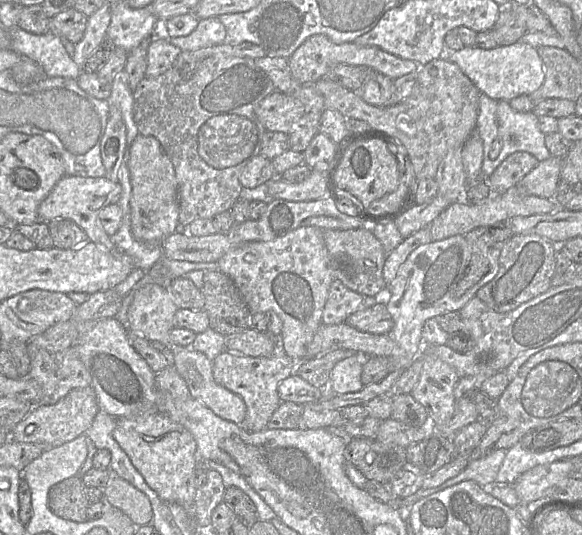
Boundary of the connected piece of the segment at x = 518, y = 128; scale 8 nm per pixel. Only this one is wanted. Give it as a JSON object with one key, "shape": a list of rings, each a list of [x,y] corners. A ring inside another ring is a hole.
{"shape":[[[482,93],[480,96],[479,114],[476,133],[483,141],[482,175],[489,177],[494,170],[511,154],[525,151],[535,156],[539,162],[552,155],[545,144],[545,134],[539,128],[538,116],[533,112],[518,112],[514,110],[509,101],[498,100]],[[496,139],[502,141],[502,149],[497,158],[490,158],[490,150]]]}

